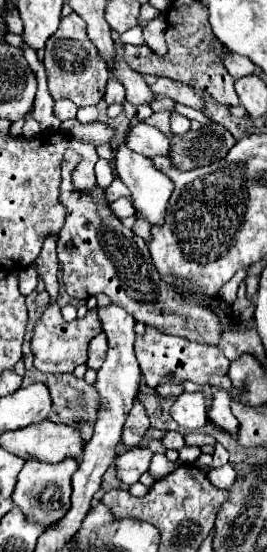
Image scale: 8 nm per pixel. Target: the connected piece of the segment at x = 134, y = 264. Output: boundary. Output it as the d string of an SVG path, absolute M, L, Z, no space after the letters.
M74 151L64 153L60 203L66 207L68 215L66 215L66 225L58 237L58 259L62 265L62 279L64 279L66 293L74 299L88 299L90 295L106 293L116 305L122 305L134 319L138 319L146 325L154 325L154 327L162 329L162 333L174 333L178 337L186 337L186 339L202 341L202 343L218 341L218 337L220 337L218 317L214 317L214 313L206 313L206 309L202 309L202 307L196 307L196 305L184 301L176 289L172 289L168 283L164 283L158 277L158 271L154 269L154 263L150 261L150 253L146 249L144 239L134 235L130 229L122 227L122 223L110 213L110 207L104 201L104 191L94 189L92 193L74 193L70 175L78 161L80 161L80 157Z

